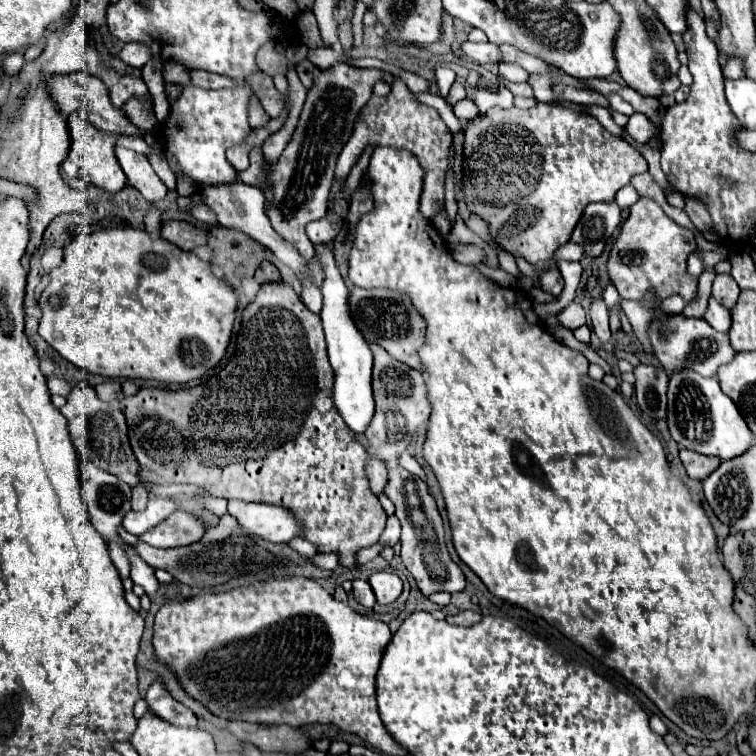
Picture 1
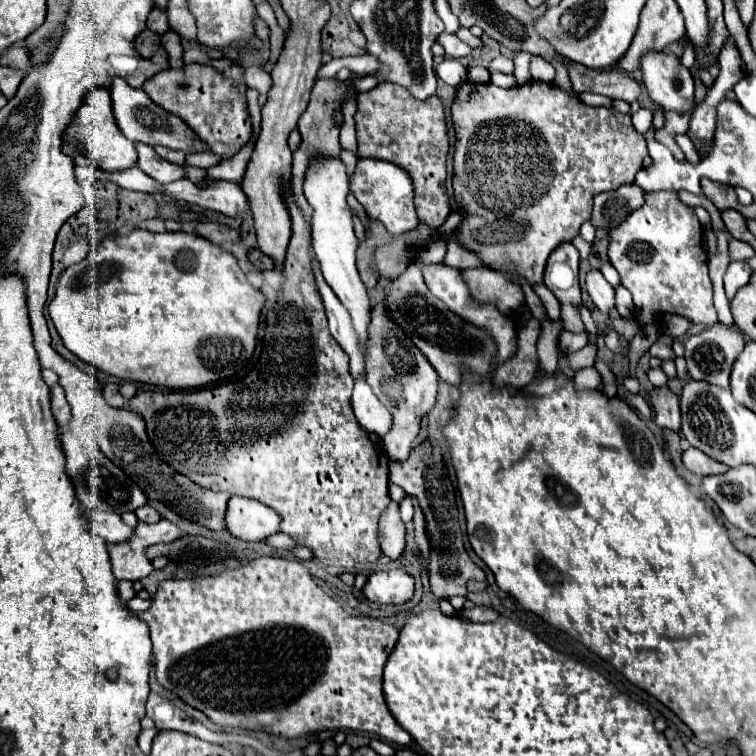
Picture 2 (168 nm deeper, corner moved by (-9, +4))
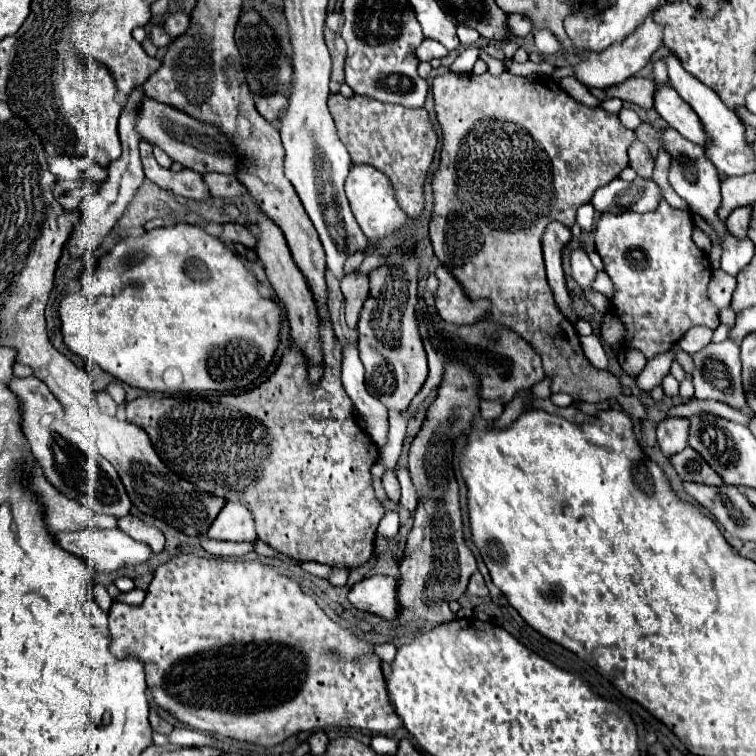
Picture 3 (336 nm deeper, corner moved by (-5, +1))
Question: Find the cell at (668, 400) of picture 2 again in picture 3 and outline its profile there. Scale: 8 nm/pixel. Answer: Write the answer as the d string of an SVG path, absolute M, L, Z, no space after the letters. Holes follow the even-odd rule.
M679 417L659 421L659 425L657 425L657 443L659 443L659 449L663 451L663 455L671 457L671 455L683 451L689 445L687 425L689 425L689 421L679 419Z

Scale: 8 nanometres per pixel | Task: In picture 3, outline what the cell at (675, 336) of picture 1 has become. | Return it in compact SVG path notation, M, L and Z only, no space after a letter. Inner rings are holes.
M725 339L721 343L709 343L705 349L695 353L693 359L695 359L695 371L693 371L695 399L713 399L729 407L735 407L743 413L751 413L751 409L747 409L747 399L743 397L741 359L739 359L739 345L735 341Z

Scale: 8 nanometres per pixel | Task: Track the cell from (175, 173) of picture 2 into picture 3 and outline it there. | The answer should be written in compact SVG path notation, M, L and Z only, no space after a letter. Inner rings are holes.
M141 141L139 149L141 149L141 161L143 161L147 179L157 183L161 189L167 189L167 191L171 191L179 197L187 197L187 199L211 199L211 193L209 193L203 177L199 179L199 173L189 171L189 169L171 173L169 169L159 167L159 163L153 157L149 141Z

